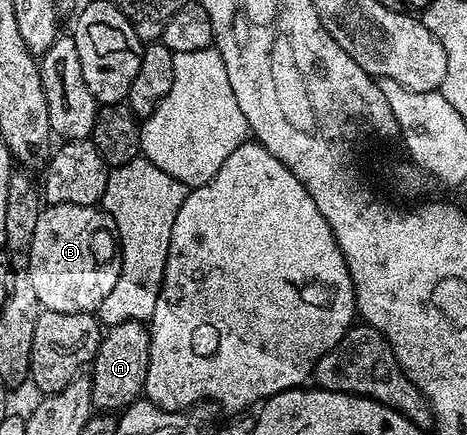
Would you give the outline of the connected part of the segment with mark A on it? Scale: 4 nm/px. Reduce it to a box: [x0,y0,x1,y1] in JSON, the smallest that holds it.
[88,321,150,413]

